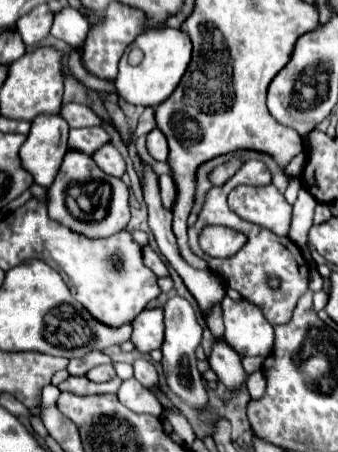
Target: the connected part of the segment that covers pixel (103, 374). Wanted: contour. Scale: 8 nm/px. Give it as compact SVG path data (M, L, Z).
M112 364L96 366L96 368L92 368L92 370L86 374L86 378L92 380L92 382L106 382L106 380L110 380L110 378L114 378L114 376L116 376L116 372L114 372L114 366L112 366Z

